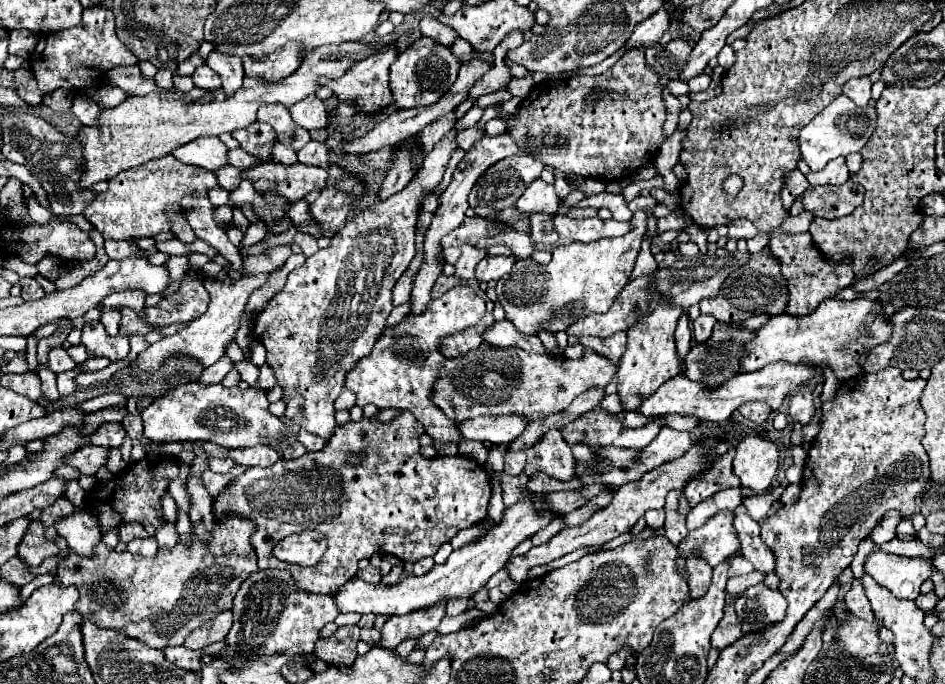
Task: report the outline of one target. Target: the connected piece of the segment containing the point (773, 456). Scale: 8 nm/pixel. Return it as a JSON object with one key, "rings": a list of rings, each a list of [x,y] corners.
{"rings":[[[746,435],[736,445],[734,473],[740,479],[742,487],[752,493],[764,493],[778,471],[778,447],[774,441],[760,435]]]}

